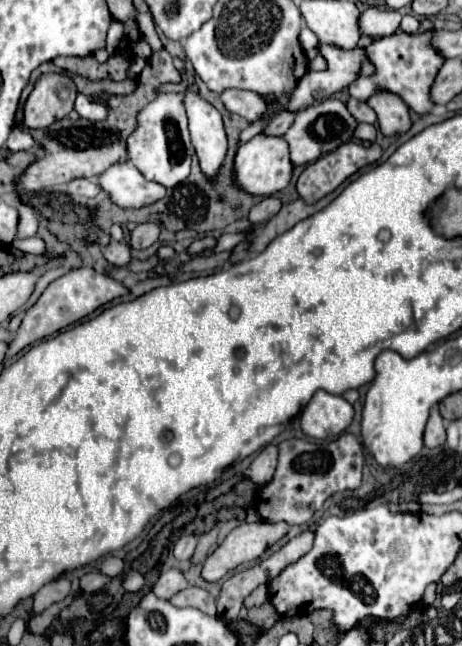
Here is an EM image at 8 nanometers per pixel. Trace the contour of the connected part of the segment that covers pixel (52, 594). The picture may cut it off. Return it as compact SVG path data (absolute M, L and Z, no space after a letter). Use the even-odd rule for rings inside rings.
M59 577L47 585L43 585L35 599L33 599L33 615L43 613L47 607L51 607L53 603L65 599L71 593L71 581L67 577Z

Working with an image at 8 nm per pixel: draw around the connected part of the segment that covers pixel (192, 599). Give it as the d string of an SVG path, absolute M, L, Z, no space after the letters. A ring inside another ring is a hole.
M187 587L187 589L179 591L171 599L171 603L175 607L195 607L195 609L201 609L203 613L207 613L207 615L215 615L217 613L215 597L207 589L201 589L201 587Z

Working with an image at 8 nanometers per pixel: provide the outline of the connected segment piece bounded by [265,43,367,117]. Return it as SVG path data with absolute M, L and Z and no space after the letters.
M318 43L320 55L322 55L327 62L327 71L311 71L307 73L298 81L296 87L298 87L298 95L292 95L289 103L285 106L280 106L277 102L273 102L267 111L265 117L269 115L275 115L277 111L289 110L289 111L301 111L313 104L313 101L321 101L321 99L327 99L331 97L333 93L345 89L349 83L353 83L357 79L357 73L359 73L359 67L361 63L367 59L365 55L365 49L353 49L353 51L343 51L343 49L337 49L331 45Z

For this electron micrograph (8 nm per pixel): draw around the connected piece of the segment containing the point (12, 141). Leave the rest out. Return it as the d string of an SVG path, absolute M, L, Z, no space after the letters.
M13 129L11 135L7 139L7 148L12 153L17 151L29 151L30 153L37 154L42 151L39 144L27 133L27 131L21 131L21 129Z

